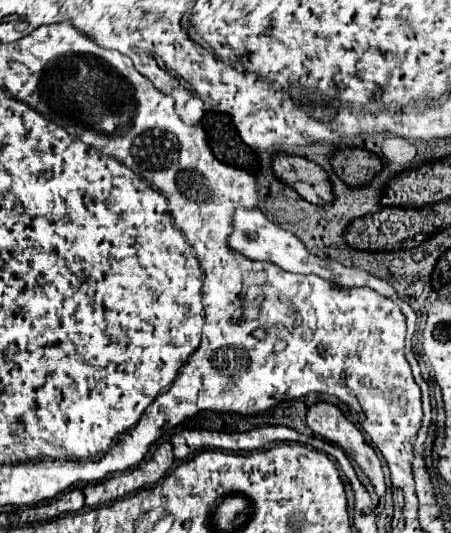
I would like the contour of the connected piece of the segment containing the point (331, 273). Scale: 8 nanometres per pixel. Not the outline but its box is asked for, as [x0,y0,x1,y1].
[228,208,414,320]

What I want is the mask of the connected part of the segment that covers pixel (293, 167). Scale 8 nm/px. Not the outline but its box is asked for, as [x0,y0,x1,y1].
[272,154,334,206]

